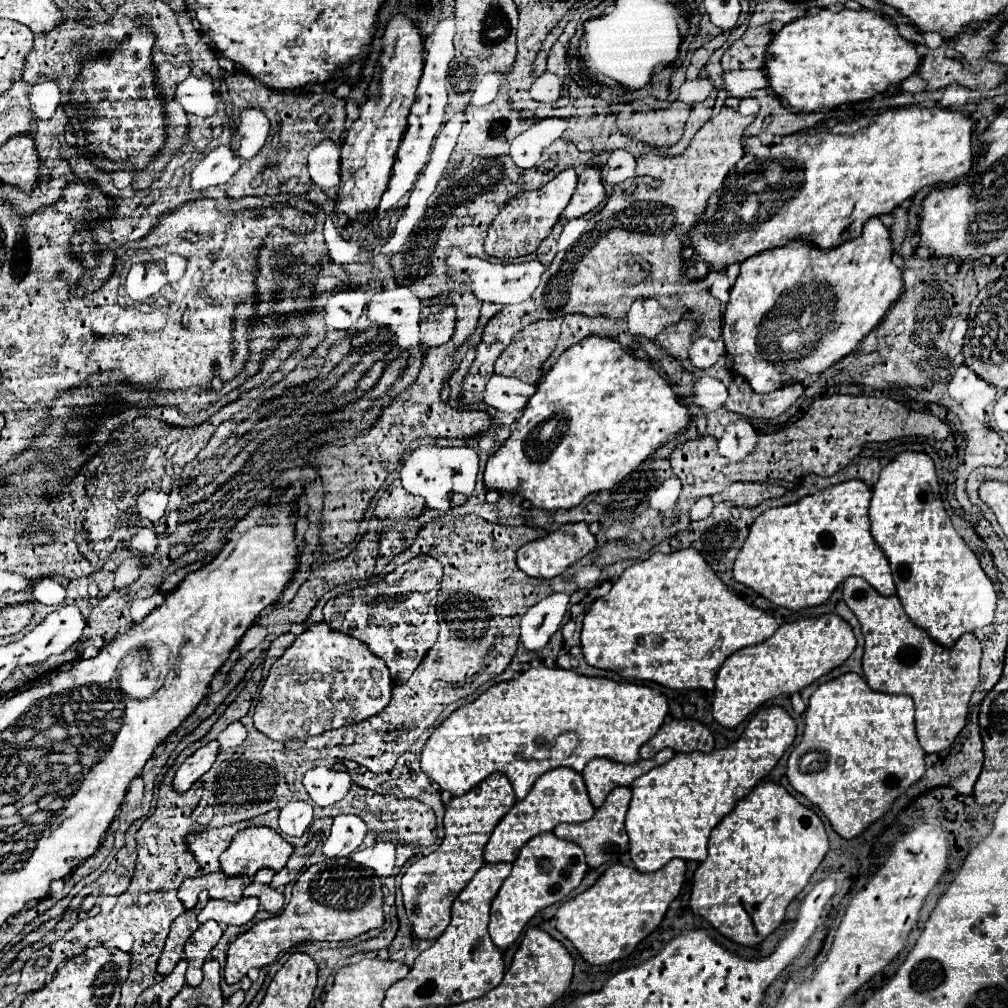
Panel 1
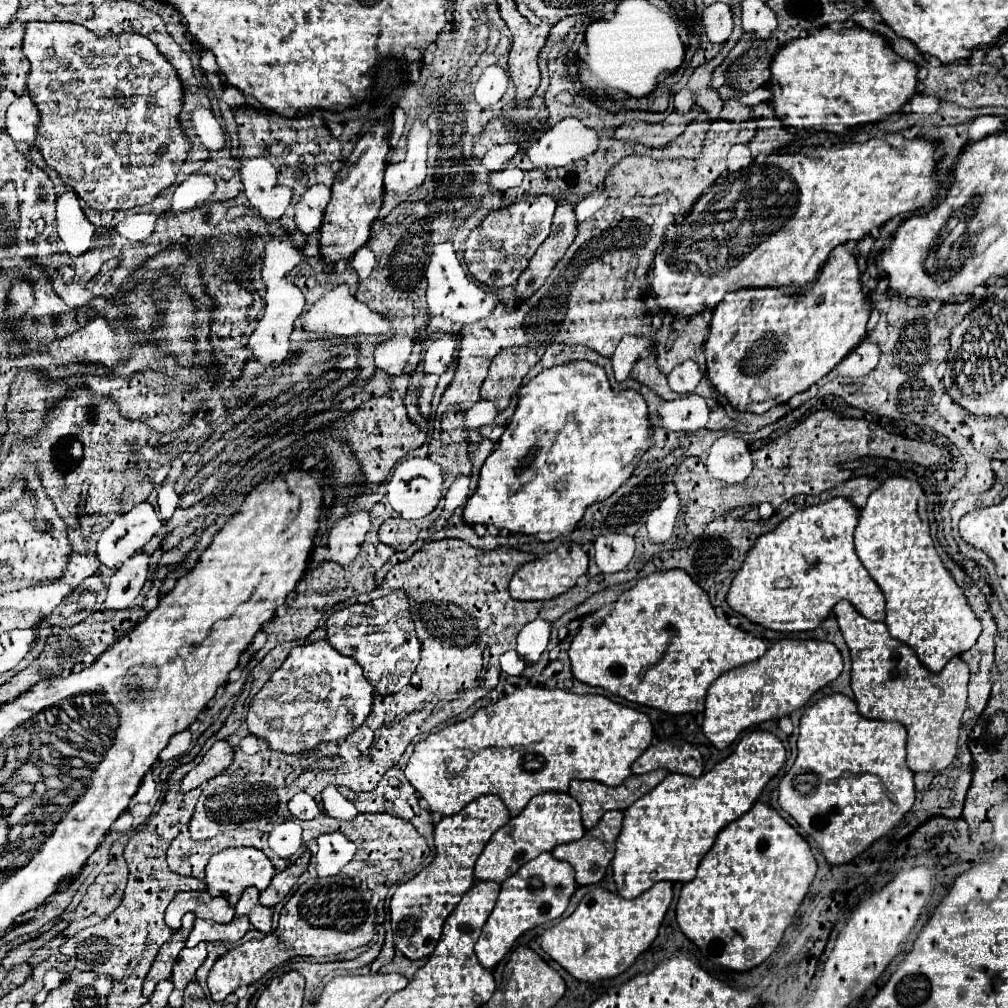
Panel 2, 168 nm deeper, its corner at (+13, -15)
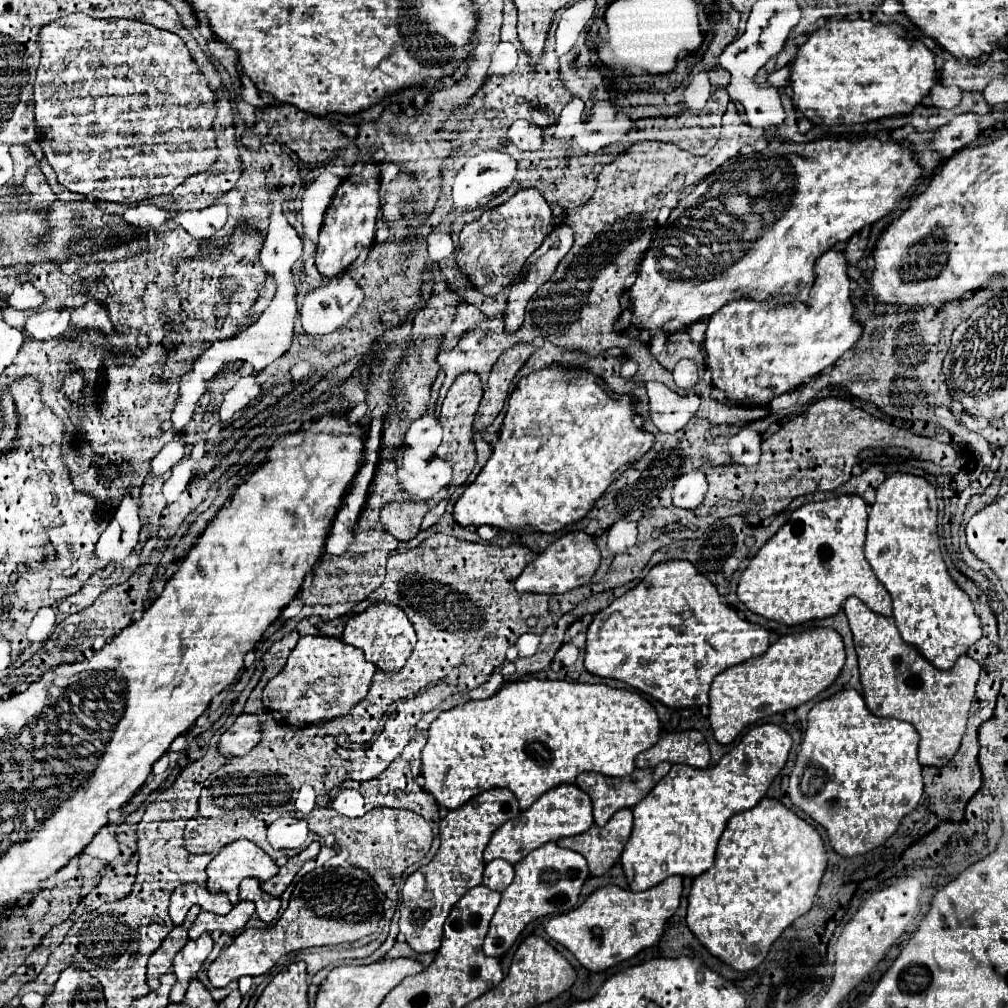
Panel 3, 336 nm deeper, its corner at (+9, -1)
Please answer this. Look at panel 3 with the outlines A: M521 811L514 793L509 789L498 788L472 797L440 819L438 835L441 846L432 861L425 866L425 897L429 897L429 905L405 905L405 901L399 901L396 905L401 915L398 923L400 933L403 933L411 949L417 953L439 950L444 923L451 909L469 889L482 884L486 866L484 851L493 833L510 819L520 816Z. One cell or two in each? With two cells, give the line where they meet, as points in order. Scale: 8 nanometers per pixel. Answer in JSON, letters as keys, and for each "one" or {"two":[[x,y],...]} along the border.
{"A":"one"}

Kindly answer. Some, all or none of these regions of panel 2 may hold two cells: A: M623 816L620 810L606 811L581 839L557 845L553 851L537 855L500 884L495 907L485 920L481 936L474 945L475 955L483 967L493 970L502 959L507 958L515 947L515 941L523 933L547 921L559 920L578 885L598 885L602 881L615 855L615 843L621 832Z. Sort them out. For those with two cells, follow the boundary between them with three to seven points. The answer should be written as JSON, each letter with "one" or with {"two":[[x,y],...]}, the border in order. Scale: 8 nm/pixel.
{"A":{"two":[[549,852],[559,860],[565,860],[572,867],[575,881],[578,884]]}}

